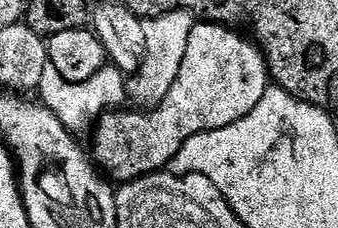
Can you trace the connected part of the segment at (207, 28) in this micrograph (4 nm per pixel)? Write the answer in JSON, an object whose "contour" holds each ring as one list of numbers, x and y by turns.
{"contour":[[196,22,189,49,181,52,181,73,177,73,177,81,173,81,173,89,169,89,163,104,150,109,109,111,95,124,94,162,116,184,164,170,189,137,233,125,233,121,241,121,241,117,257,109,257,101,265,97,269,86,267,63,254,42,238,33,243,34,222,23]]}

